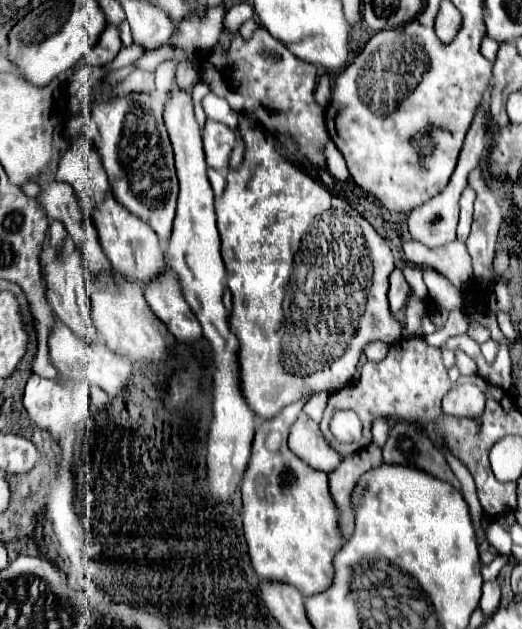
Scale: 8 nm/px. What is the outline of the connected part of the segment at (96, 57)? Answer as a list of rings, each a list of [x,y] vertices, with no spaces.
[[[108,25],[106,31],[100,35],[98,43],[86,53],[84,61],[86,65],[108,65],[118,55],[120,47],[122,47],[122,41],[120,41],[118,27]]]

